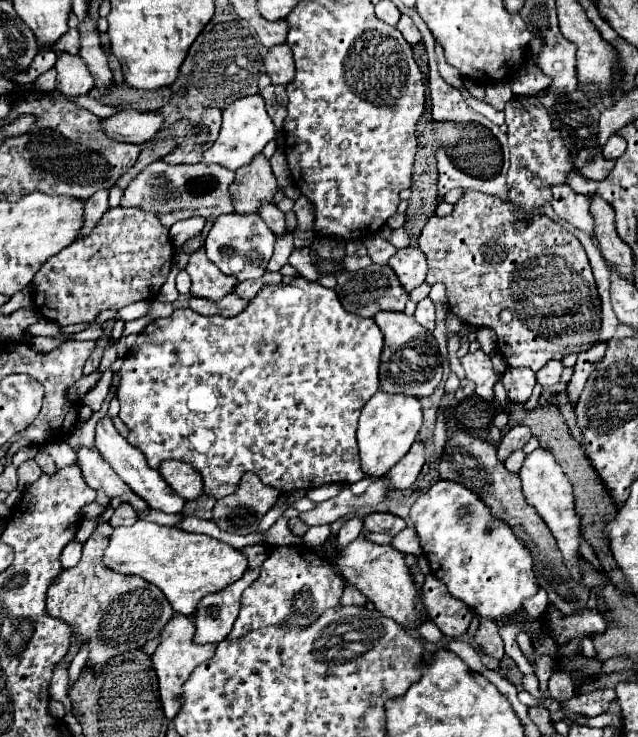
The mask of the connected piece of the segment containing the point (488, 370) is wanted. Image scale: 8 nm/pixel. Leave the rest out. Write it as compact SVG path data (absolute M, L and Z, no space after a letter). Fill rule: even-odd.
M478 349L474 353L466 353L462 359L460 359L464 371L466 371L466 379L474 381L476 383L476 393L486 399L486 401L492 401L494 399L494 383L498 381L498 373L492 369L492 363L490 363L490 357Z

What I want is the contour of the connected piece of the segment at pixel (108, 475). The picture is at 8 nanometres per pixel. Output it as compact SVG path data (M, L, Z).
M82 447L78 451L78 459L76 463L82 467L82 475L86 479L86 483L96 489L98 493L108 495L110 499L120 497L122 501L130 503L138 513L148 511L148 503L140 499L138 495L134 495L134 491L130 491L130 487L126 487L126 483L122 483L122 479L112 471L112 467L102 459L102 455L98 455L98 449L86 449Z

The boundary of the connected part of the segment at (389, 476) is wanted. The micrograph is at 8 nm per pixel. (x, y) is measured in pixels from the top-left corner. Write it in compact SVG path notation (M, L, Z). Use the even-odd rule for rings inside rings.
M414 441L414 445L410 447L410 451L398 461L398 465L394 465L394 469L390 469L390 471L386 473L384 479L386 479L394 489L404 491L404 489L408 489L408 487L416 481L416 477L418 477L422 465L424 465L424 461L426 461L424 445L422 445L420 441Z

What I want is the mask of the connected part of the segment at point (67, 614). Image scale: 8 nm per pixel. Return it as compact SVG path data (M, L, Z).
M94 531L84 543L80 563L62 571L50 585L46 597L46 613L64 621L72 629L72 639L78 639L80 645L88 645L86 667L94 673L102 673L112 657L144 647L150 639L158 637L174 615L172 605L156 585L104 567L102 553L106 539L106 535Z

